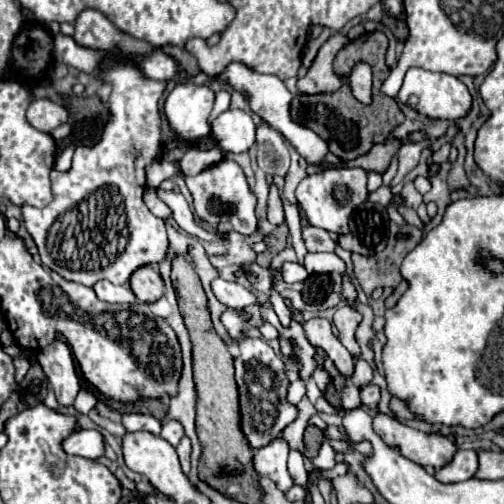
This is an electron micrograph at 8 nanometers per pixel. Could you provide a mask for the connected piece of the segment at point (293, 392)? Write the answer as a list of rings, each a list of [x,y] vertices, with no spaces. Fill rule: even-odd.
[[[298,378],[290,385],[290,401],[298,403],[306,393],[306,380]]]

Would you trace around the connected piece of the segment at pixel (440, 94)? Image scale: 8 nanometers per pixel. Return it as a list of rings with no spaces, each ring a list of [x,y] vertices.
[[[410,67],[406,71],[402,89],[398,91],[398,99],[400,99],[400,103],[404,103],[404,105],[412,107],[414,111],[424,113],[432,119],[452,119],[452,121],[464,117],[472,105],[472,97],[460,79],[456,79],[454,75],[446,75],[446,73],[432,73],[432,71],[420,69],[420,67]]]

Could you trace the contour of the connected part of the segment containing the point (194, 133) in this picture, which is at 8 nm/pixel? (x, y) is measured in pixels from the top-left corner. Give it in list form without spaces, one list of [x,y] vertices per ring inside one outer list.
[[[180,83],[164,103],[164,113],[172,133],[186,141],[198,141],[210,133],[208,117],[214,107],[214,91],[208,85]]]

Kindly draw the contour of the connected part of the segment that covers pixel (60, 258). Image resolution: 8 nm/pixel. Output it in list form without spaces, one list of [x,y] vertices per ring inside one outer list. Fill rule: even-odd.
[[[82,11],[80,17],[76,19],[76,31],[74,31],[74,41],[82,47],[104,51],[106,57],[102,59],[98,73],[94,75],[96,79],[108,83],[112,87],[110,99],[108,99],[108,123],[104,127],[102,139],[94,147],[76,146],[74,161],[70,171],[60,173],[52,171],[50,181],[52,181],[52,195],[54,199],[50,205],[44,209],[34,209],[30,205],[22,205],[22,223],[28,229],[28,233],[34,237],[42,263],[56,271],[60,277],[66,281],[74,281],[86,287],[94,287],[94,283],[106,279],[116,285],[128,283],[132,271],[136,267],[142,267],[144,263],[160,263],[166,257],[168,251],[168,237],[166,237],[166,227],[164,219],[154,217],[150,209],[142,201],[144,193],[144,167],[160,157],[160,111],[158,111],[158,101],[168,85],[168,81],[154,81],[148,79],[140,71],[140,57],[150,55],[156,47],[152,47],[148,41],[140,41],[130,37],[128,33],[122,33],[116,29],[104,15],[98,11]],[[114,53],[122,53],[124,59],[118,61]]]

